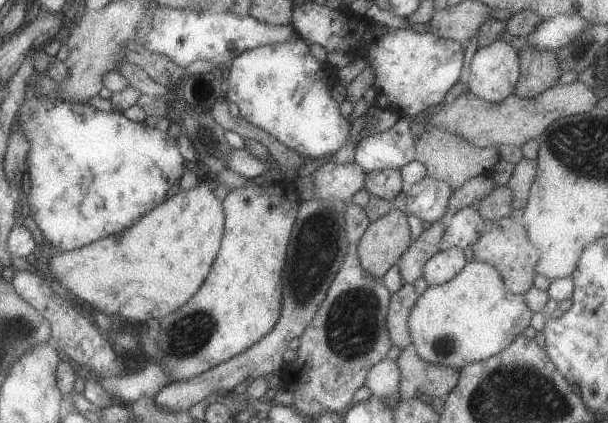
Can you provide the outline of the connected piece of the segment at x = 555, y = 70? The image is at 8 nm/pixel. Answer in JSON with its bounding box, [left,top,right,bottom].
[513,48,563,99]

